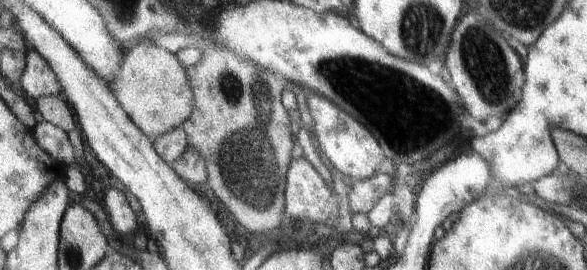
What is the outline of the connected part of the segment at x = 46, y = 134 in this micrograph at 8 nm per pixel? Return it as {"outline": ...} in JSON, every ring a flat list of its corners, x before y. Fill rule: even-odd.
{"outline":[[46,121,36,124,33,130,40,147,45,147,54,159,58,159,67,167,74,165,76,162,75,150,67,131]]}

